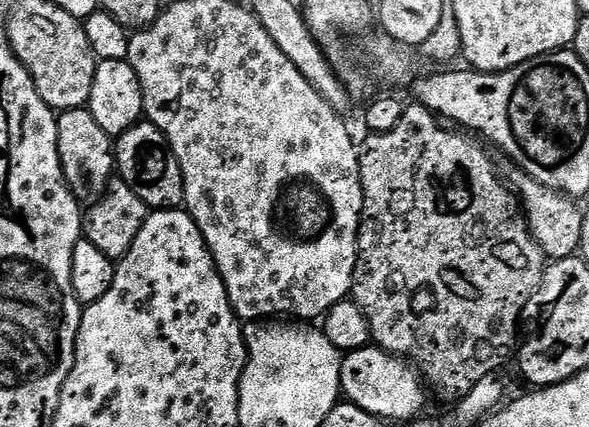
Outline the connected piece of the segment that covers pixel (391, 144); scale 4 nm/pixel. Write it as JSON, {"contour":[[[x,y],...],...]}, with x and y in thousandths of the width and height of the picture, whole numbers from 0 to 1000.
{"contour":[[[694,246],[689,248],[688,272],[677,283],[677,293],[671,293],[671,302],[657,311],[642,316],[626,311],[618,319],[620,337],[615,333],[610,344],[616,489],[613,492],[613,534],[606,548],[606,618],[599,642],[596,698],[610,714],[610,724],[616,724],[616,742],[623,742],[628,796],[647,820],[699,852],[708,876],[725,899],[727,913],[733,923],[737,916],[742,925],[756,925],[757,939],[769,948],[778,941],[779,930],[800,920],[800,911],[806,911],[806,902],[813,902],[820,883],[849,871],[849,859],[869,831],[873,838],[881,813],[878,763],[888,756],[895,705],[915,677],[929,623],[929,600],[924,583],[905,557],[879,459],[873,454],[866,431],[856,417],[851,422],[844,412],[844,391],[837,384],[835,368],[815,344],[818,337],[781,304],[764,302],[761,295],[747,297],[747,293],[756,295],[727,251]]]}

